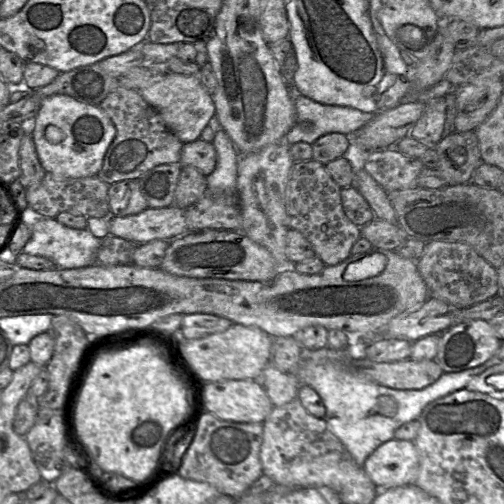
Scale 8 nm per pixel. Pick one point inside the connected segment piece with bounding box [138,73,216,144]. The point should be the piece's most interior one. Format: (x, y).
(185, 106)

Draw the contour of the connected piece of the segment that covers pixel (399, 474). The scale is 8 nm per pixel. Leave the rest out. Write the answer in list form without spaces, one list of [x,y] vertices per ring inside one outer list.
[[[389,440],[365,461],[363,468],[379,490],[414,484],[419,474],[419,454],[413,441]]]

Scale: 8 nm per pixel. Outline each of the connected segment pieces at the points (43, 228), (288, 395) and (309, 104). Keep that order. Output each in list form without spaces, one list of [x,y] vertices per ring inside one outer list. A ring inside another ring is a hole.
[[[32,217],[31,238],[23,248],[24,253],[45,257],[51,260],[56,268],[74,269],[96,264],[96,254],[101,244],[101,239],[92,235],[88,229],[74,229],[59,223],[55,218]]]
[[[269,363],[257,378],[274,407],[283,406],[297,398],[299,385],[294,375],[279,371]]]
[[[297,93],[294,103],[296,123],[285,138],[289,145],[298,142],[312,145],[318,138],[329,133],[349,135],[377,116],[350,107],[322,104]],[[303,122],[310,122],[312,127],[307,129]]]

